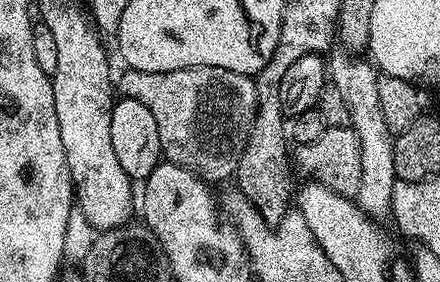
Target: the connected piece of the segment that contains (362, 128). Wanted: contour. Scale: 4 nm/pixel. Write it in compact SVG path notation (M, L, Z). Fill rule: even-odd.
M336 49L331 55L326 63L326 71L330 76L331 86L336 87L342 97L346 97L346 109L350 109L350 126L360 142L362 181L354 199L365 215L380 221L383 220L383 215L387 216L392 210L392 194L398 180L394 173L392 152L394 137L386 129L386 121L382 118L382 105L378 102L378 71L371 62L363 63L358 59L360 57L347 50Z

